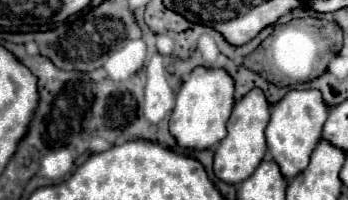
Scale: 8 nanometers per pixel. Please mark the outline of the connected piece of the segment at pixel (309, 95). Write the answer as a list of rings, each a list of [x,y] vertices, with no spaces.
[[[289,90],[283,96],[283,100],[273,104],[271,120],[265,128],[265,138],[267,138],[267,150],[273,162],[279,166],[283,178],[291,180],[307,168],[313,148],[321,140],[321,130],[327,120],[327,110],[329,108],[325,106],[319,90]]]

